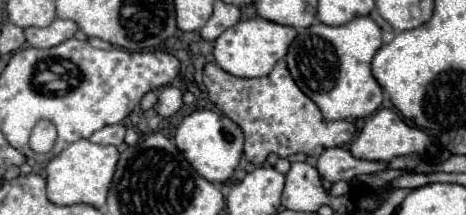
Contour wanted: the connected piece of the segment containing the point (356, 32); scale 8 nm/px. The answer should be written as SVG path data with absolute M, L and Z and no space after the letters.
M356 17L350 23L340 25L340 27L316 23L308 29L298 31L298 37L294 39L294 43L290 45L290 51L286 55L286 63L288 63L288 69L290 69L296 85L320 107L320 111L327 121L355 120L372 115L382 105L382 89L370 71L372 57L380 49L380 45L382 45L382 31L370 17Z

